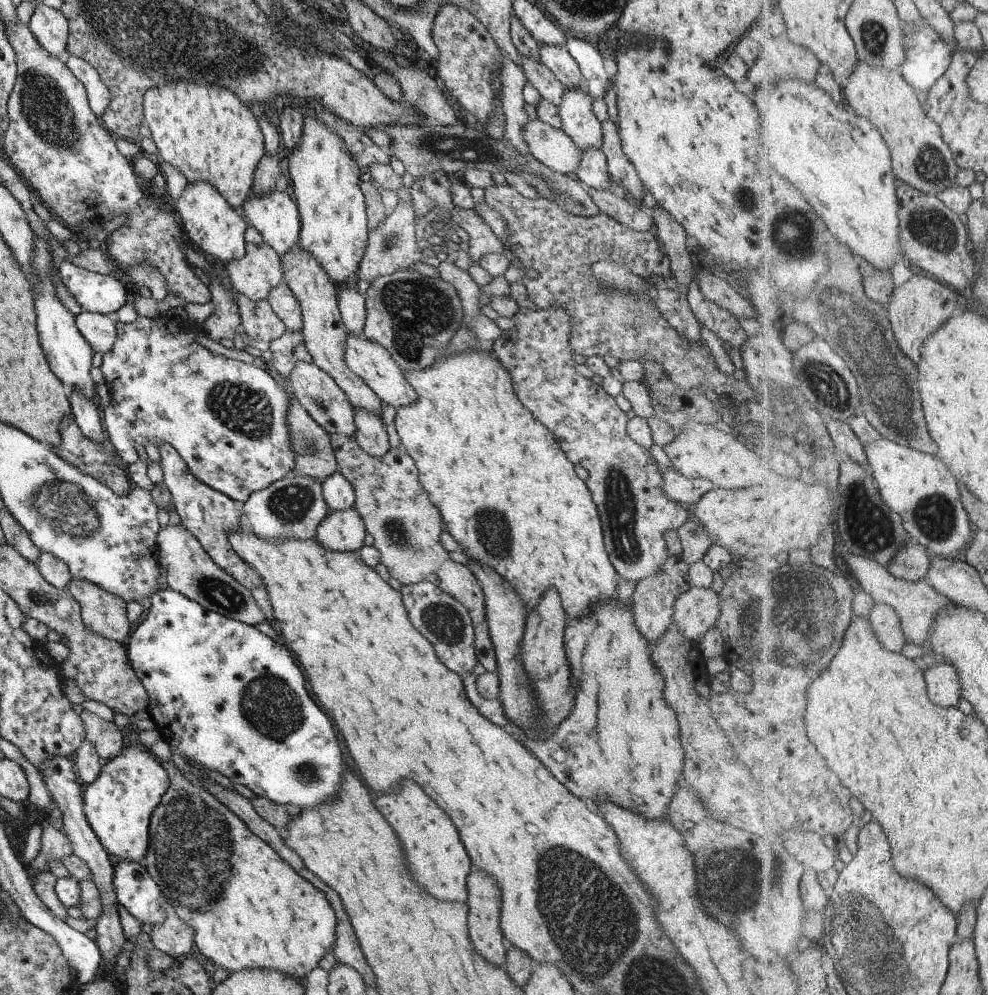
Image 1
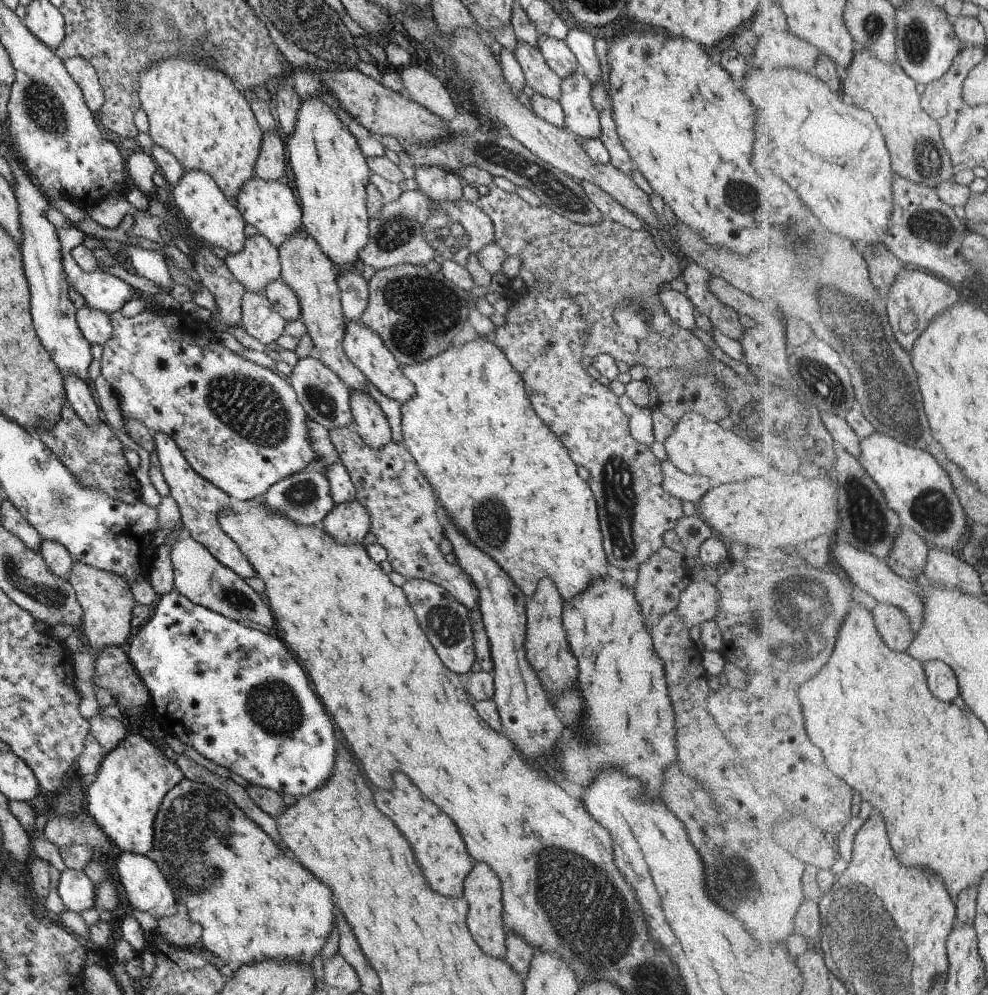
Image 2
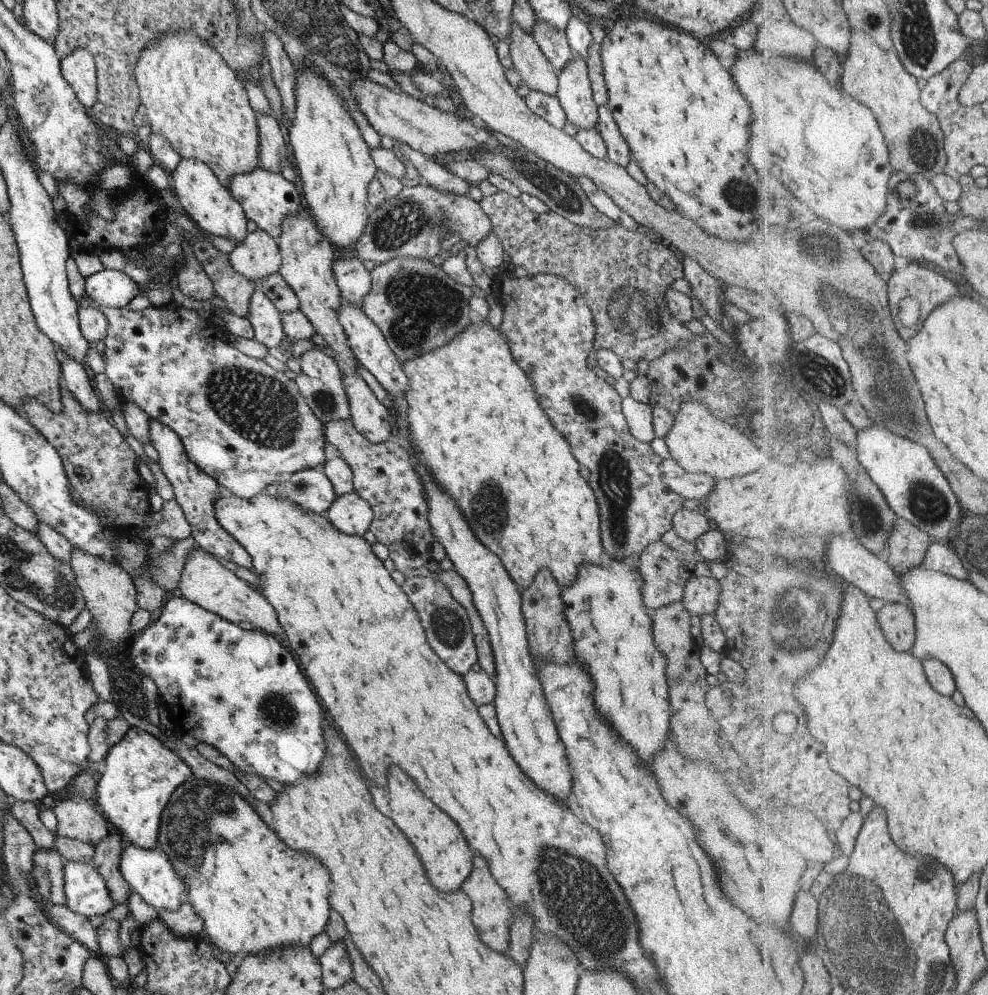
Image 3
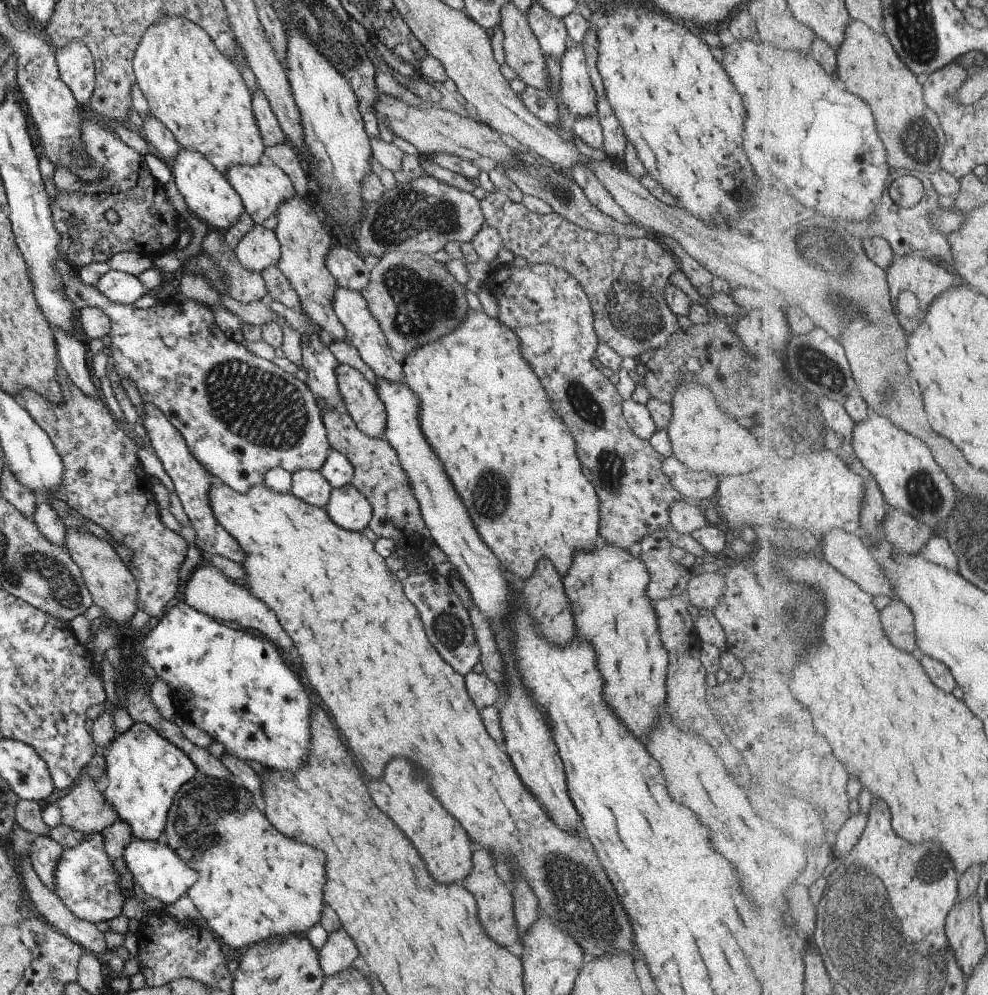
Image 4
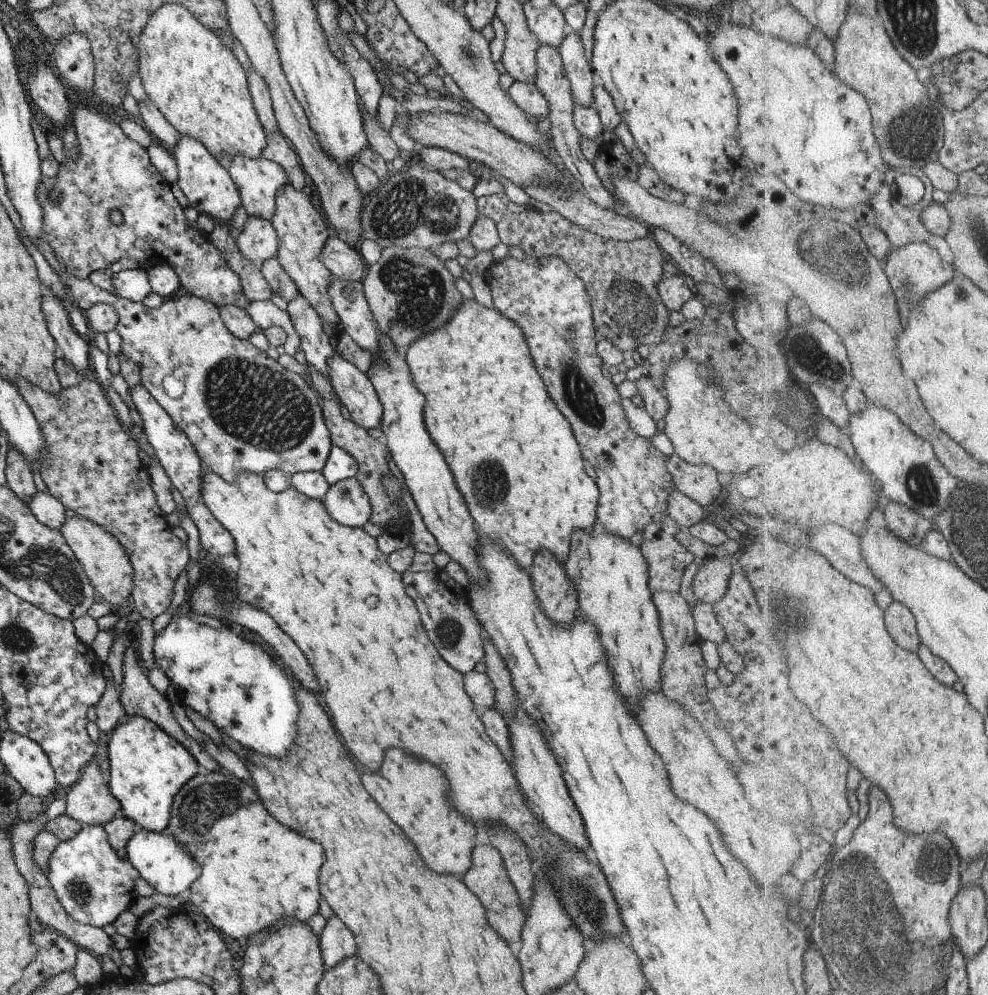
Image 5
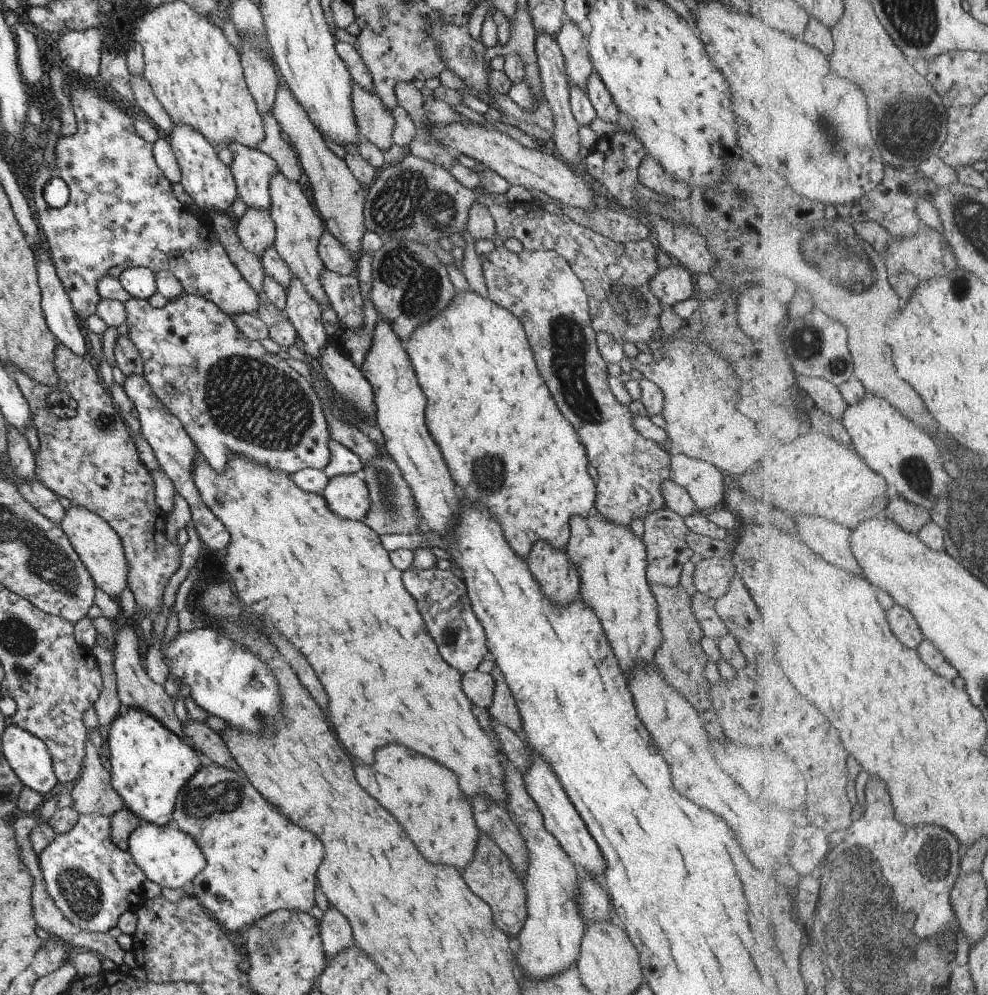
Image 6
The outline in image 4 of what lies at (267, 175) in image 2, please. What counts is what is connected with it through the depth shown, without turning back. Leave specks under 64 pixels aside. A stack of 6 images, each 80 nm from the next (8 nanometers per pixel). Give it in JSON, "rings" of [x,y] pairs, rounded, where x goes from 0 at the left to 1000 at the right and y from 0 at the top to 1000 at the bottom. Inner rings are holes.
{"rings":[[[258,87],[258,91],[255,92],[254,98],[255,114],[258,118],[267,149],[272,146],[285,144],[287,141],[287,135],[283,130],[278,116],[274,113],[268,95],[264,93],[262,87]]]}

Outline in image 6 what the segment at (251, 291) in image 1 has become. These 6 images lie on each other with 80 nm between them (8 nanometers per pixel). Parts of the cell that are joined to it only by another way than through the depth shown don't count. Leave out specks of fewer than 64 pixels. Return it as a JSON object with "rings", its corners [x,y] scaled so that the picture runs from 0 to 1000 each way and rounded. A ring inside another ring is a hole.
{"rings":[[[250,209],[244,219],[237,222],[240,240],[250,253],[263,259],[268,251],[276,248],[278,231],[271,211]]]}

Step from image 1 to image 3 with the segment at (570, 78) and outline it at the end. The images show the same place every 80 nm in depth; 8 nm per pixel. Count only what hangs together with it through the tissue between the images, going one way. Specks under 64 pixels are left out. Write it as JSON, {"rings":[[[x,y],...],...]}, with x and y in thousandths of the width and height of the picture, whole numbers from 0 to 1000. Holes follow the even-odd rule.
{"rings":[[[548,20],[546,22],[541,21],[541,24],[539,24],[539,37],[546,50],[564,71],[564,74],[581,57],[574,44],[572,33],[558,28],[556,24],[552,24]]]}

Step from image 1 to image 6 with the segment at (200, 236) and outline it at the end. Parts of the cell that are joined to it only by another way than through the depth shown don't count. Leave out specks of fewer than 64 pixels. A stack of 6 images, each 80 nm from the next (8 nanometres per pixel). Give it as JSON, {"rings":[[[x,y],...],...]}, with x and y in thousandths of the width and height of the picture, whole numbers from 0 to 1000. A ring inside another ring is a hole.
{"rings":[[[175,125],[175,131],[169,138],[171,148],[181,167],[182,181],[185,191],[193,199],[202,213],[232,213],[236,201],[241,198],[233,173],[220,158],[220,150],[214,147],[201,133],[191,129],[189,125]]]}

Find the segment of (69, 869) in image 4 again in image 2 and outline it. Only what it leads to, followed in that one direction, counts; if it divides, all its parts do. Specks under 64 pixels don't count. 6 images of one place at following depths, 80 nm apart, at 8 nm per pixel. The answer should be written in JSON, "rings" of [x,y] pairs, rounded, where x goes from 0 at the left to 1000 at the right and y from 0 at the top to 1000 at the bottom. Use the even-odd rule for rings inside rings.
{"rings":[[[66,873],[58,886],[58,901],[68,915],[80,918],[92,912],[94,890],[83,874]]]}

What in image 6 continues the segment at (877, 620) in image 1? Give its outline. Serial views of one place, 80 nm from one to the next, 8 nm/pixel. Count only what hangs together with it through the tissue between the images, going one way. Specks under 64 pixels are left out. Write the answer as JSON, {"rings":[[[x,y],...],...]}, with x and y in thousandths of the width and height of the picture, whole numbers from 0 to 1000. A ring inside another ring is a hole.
{"rings":[[[905,606],[902,611],[897,614],[900,629],[903,635],[908,637],[908,641],[912,641],[912,645],[916,645],[919,651],[930,651],[936,641],[929,627],[928,621],[913,608]]]}

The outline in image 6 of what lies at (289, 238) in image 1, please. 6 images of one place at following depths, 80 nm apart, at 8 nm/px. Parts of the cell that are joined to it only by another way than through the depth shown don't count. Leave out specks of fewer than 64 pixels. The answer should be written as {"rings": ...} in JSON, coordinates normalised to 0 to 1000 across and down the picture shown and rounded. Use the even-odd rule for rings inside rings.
{"rings":[[[232,143],[229,149],[232,150],[236,158],[232,169],[241,199],[248,205],[249,209],[272,211],[272,205],[275,205],[272,198],[272,181],[274,181],[276,175],[280,175],[280,165],[262,151],[254,151],[254,149],[244,147],[240,143]]]}

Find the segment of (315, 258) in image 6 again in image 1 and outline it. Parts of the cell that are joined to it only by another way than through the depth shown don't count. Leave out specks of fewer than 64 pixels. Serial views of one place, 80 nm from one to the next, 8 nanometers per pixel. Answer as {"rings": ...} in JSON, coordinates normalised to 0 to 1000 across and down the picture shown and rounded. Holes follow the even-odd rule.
{"rings":[[[301,244],[283,258],[285,283],[295,291],[304,310],[306,346],[315,358],[315,362],[323,372],[327,372],[343,388],[343,392],[349,396],[357,413],[371,412],[373,416],[380,416],[382,420],[385,420],[386,404],[384,400],[369,388],[369,384],[365,384],[365,380],[354,375],[353,370],[349,368],[348,354],[351,338],[341,308],[342,289],[325,271],[325,267],[321,267],[321,263],[317,259],[313,259],[313,255],[309,255],[309,251],[305,251]]]}

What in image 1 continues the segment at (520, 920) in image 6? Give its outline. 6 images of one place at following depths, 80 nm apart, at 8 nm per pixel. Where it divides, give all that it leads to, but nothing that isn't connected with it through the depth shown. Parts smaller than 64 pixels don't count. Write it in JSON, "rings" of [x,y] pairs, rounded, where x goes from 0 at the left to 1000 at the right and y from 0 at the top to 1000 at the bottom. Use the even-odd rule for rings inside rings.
{"rings":[[[481,874],[473,880],[473,933],[475,933],[475,943],[481,951],[481,955],[497,969],[509,971],[511,967],[511,951],[509,951],[509,941],[505,935],[505,894],[499,882],[495,882],[491,876]]]}

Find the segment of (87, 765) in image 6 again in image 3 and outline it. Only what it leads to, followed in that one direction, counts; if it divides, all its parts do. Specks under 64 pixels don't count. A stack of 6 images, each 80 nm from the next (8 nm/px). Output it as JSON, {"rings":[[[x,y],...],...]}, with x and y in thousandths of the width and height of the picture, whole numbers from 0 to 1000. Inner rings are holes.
{"rings":[[[70,800],[56,807],[57,834],[55,840],[80,844],[95,851],[110,836],[108,824],[100,818],[96,808],[82,800]]]}

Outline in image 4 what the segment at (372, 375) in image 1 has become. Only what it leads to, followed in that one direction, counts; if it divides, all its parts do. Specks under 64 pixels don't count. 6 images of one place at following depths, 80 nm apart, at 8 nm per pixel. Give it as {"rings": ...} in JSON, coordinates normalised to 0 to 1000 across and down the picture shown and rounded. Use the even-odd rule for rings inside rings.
{"rings":[[[339,288],[336,297],[336,309],[339,318],[343,321],[349,333],[349,340],[358,348],[365,362],[373,368],[381,379],[389,380],[391,383],[404,384],[407,380],[407,368],[402,365],[395,356],[395,350],[391,346],[390,339],[383,329],[382,323],[371,310],[369,301],[363,292]]]}

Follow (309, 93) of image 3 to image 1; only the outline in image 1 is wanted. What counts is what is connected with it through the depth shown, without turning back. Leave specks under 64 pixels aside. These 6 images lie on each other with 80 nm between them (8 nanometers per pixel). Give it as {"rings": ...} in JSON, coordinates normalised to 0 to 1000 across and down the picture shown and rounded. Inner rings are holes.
{"rings":[[[317,117],[306,119],[305,139],[291,155],[293,180],[297,188],[300,209],[304,221],[304,233],[301,247],[313,255],[325,267],[325,271],[333,277],[333,281],[341,289],[358,283],[365,257],[371,248],[372,231],[368,199],[363,191],[363,169],[359,167],[355,155],[349,149],[349,143],[337,135],[325,121]]]}

